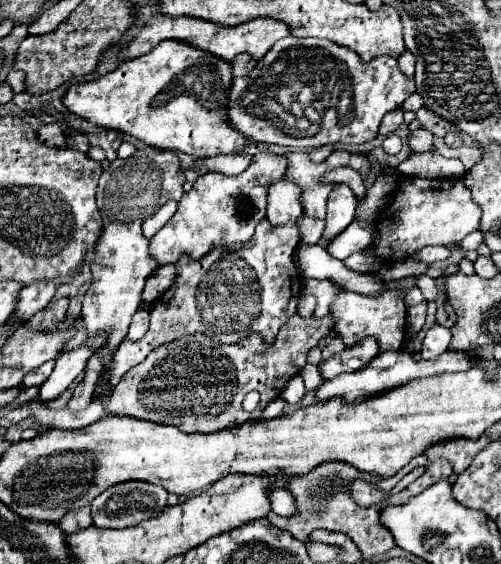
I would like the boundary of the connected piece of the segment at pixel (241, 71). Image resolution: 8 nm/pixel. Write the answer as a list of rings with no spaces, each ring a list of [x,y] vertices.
[[[240,53],[236,55],[236,59],[230,61],[230,67],[232,67],[232,77],[244,77],[252,71],[252,67],[256,65],[256,61],[248,55],[248,53]]]

